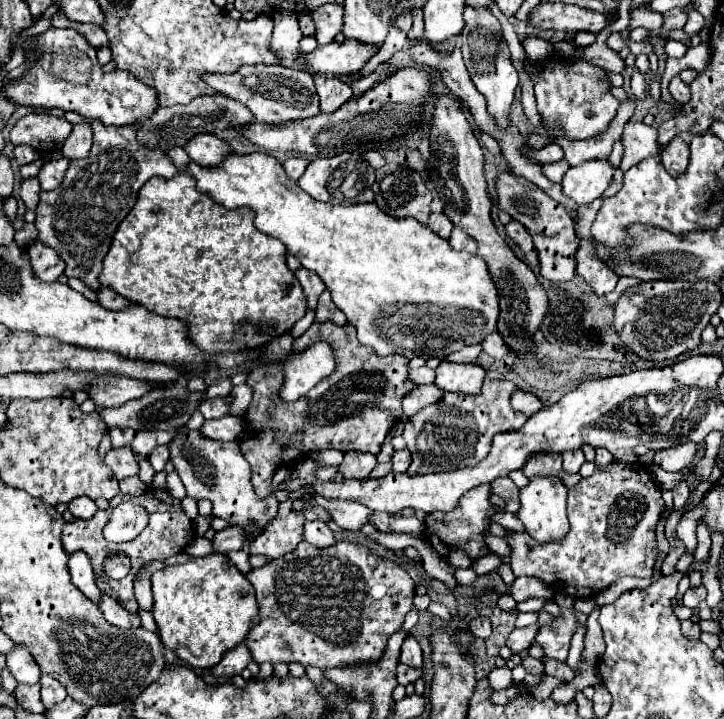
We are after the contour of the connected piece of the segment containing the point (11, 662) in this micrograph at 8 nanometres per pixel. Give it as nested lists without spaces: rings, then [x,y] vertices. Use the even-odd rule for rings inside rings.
[[[15,646],[11,652],[7,652],[7,668],[15,676],[15,680],[21,684],[35,684],[39,682],[41,668],[37,666],[31,650],[27,646]]]

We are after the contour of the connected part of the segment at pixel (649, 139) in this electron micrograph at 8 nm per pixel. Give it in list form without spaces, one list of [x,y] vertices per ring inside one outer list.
[[[629,120],[625,124],[623,132],[624,153],[619,165],[619,169],[626,172],[645,158],[657,156],[659,144],[657,144],[657,128],[647,126],[643,122],[633,122]]]

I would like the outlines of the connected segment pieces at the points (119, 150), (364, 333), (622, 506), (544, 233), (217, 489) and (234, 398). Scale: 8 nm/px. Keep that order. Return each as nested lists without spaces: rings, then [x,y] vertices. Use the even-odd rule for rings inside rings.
[[[91,122],[93,128],[93,146],[87,156],[87,160],[77,160],[69,164],[69,170],[65,174],[63,184],[53,190],[53,192],[41,192],[39,194],[39,204],[37,204],[37,218],[35,226],[39,230],[41,242],[47,246],[53,246],[57,254],[65,260],[67,276],[77,276],[81,278],[91,290],[97,290],[99,280],[97,276],[101,274],[101,264],[103,258],[111,246],[111,238],[119,226],[119,222],[129,214],[129,210],[135,204],[139,188],[151,178],[151,176],[163,176],[163,178],[173,178],[179,170],[169,160],[167,154],[157,154],[157,150],[141,150],[135,140],[135,126],[105,126],[103,122]]]
[[[265,152],[237,156],[231,154],[219,168],[201,168],[191,162],[187,172],[197,180],[201,192],[207,192],[215,202],[237,208],[249,206],[255,212],[257,230],[281,240],[301,266],[317,272],[331,290],[331,298],[355,324],[357,338],[363,346],[371,346],[379,356],[401,354],[405,358],[421,356],[447,358],[469,344],[481,344],[487,334],[497,330],[499,290],[489,274],[483,258],[469,252],[453,250],[451,244],[421,226],[415,218],[393,218],[379,210],[375,202],[333,206],[305,194],[297,182],[289,180],[277,158]]]
[[[613,462],[607,466],[607,470],[597,468],[593,476],[581,478],[573,488],[569,488],[567,516],[569,516],[571,528],[565,538],[539,544],[527,532],[507,530],[505,542],[511,548],[509,566],[515,576],[535,576],[545,584],[549,584],[555,592],[569,594],[573,598],[591,598],[597,592],[603,592],[605,588],[609,588],[609,584],[613,584],[623,576],[649,578],[653,574],[653,564],[657,560],[655,526],[663,510],[665,510],[665,502],[661,498],[661,488],[651,478],[645,466]]]
[[[503,172],[497,178],[497,194],[499,194],[499,210],[505,210],[511,214],[513,220],[521,222],[529,234],[533,236],[535,248],[539,252],[539,264],[541,264],[541,276],[549,282],[567,282],[575,276],[577,262],[575,252],[579,246],[579,238],[575,234],[575,222],[567,214],[565,206],[549,198],[541,188],[537,188],[533,182],[527,182],[521,176],[513,176],[509,172]]]
[[[177,430],[175,438],[169,442],[169,460],[175,466],[181,482],[185,484],[187,496],[194,499],[211,500],[213,514],[223,516],[231,522],[231,526],[247,528],[249,522],[255,522],[259,528],[269,524],[277,516],[279,500],[267,498],[261,500],[255,494],[251,484],[251,466],[239,450],[237,442],[217,442],[199,434],[199,430]]]
[[[241,384],[241,386],[235,386],[231,390],[231,404],[229,404],[229,414],[231,416],[243,416],[249,402],[251,402],[251,388]]]

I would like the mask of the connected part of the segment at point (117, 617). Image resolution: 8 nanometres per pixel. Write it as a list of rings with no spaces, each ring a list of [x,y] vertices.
[[[101,594],[97,606],[103,612],[105,620],[115,624],[115,626],[119,626],[119,628],[137,628],[137,626],[141,626],[139,616],[137,614],[129,614],[127,610],[123,610],[123,606],[117,600],[109,598],[109,594]]]

